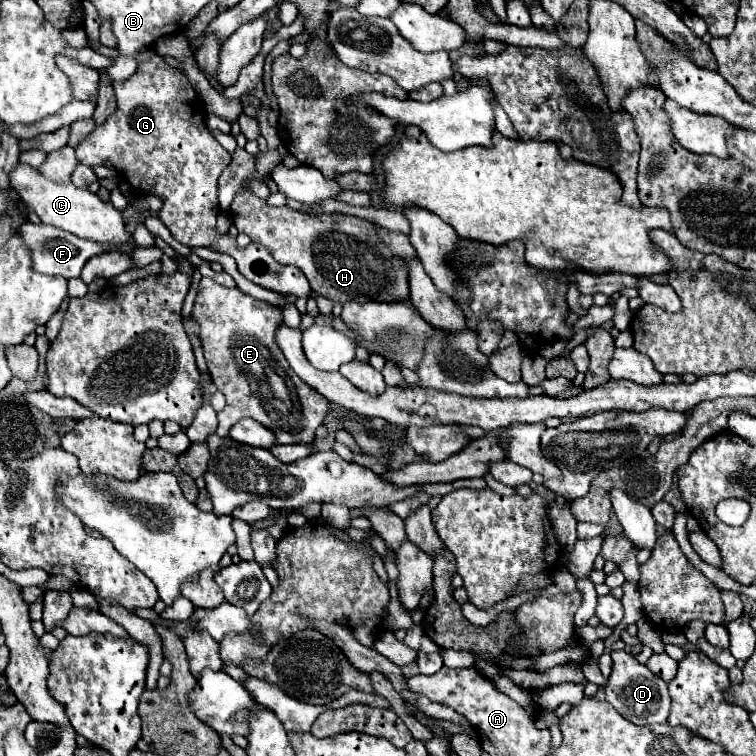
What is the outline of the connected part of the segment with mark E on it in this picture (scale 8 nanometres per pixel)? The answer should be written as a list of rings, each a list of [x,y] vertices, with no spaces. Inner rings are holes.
[[[202,278],[192,318],[200,326],[200,340],[212,382],[226,396],[226,408],[218,412],[216,434],[225,438],[240,418],[252,418],[274,432],[276,444],[312,444],[316,428],[324,424],[330,412],[330,402],[292,372],[278,348],[276,330],[282,326],[282,308],[260,302],[240,288],[226,288],[212,278]],[[266,368],[288,370],[288,384],[284,378],[274,378],[274,372]]]

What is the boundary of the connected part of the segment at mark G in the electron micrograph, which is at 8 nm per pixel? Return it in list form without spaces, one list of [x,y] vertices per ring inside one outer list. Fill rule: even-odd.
[[[154,54],[148,62],[142,62],[138,70],[124,82],[114,84],[118,108],[108,120],[94,128],[78,146],[76,146],[76,158],[80,164],[86,166],[112,166],[120,176],[126,178],[126,182],[132,186],[138,194],[154,194],[162,198],[162,208],[158,212],[158,218],[166,224],[166,228],[172,232],[172,236],[186,244],[186,246],[214,246],[218,252],[234,256],[238,270],[242,276],[252,280],[254,284],[260,284],[262,288],[274,290],[278,294],[294,294],[294,296],[308,296],[310,284],[306,276],[296,266],[282,266],[276,260],[272,260],[270,252],[260,246],[252,244],[252,248],[238,248],[236,240],[230,236],[220,236],[216,232],[216,216],[220,212],[218,206],[218,178],[222,170],[230,164],[230,154],[220,146],[220,142],[204,128],[204,106],[198,102],[198,94],[190,86],[188,78],[182,70],[172,68],[164,62],[160,54]]]

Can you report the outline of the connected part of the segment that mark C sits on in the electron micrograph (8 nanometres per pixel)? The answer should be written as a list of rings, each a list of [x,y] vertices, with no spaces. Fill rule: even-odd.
[[[18,162],[12,168],[8,178],[10,178],[12,190],[16,190],[20,200],[28,208],[32,208],[44,224],[56,226],[60,230],[72,232],[72,234],[76,234],[80,238],[88,238],[88,240],[94,240],[94,242],[114,242],[114,244],[120,244],[120,242],[130,242],[132,240],[132,234],[128,234],[124,230],[122,214],[110,202],[102,202],[88,188],[76,188],[72,182],[58,184],[58,182],[46,178],[40,170],[32,168],[28,164],[22,164],[22,162]],[[110,226],[116,226],[116,230],[106,230]]]

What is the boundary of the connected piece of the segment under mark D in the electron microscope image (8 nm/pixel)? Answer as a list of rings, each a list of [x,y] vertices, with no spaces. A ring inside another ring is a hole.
[[[624,650],[612,652],[612,662],[614,666],[606,684],[606,700],[618,710],[618,714],[622,714],[626,720],[638,726],[666,722],[670,712],[668,684],[660,680],[656,674],[652,674],[644,664],[640,664],[632,654]]]

